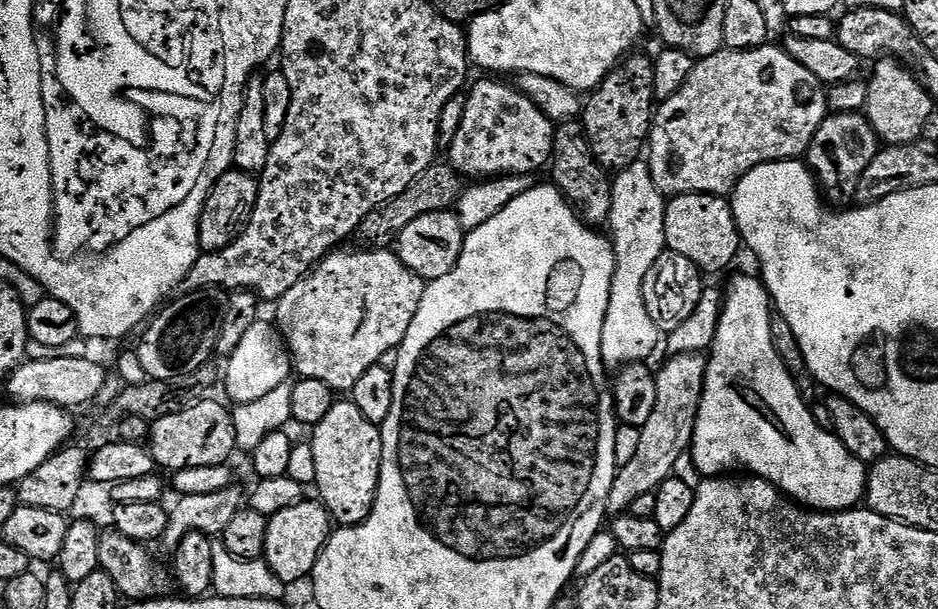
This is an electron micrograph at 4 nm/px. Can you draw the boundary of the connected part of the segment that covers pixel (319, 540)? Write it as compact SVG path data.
M305 498L300 503L271 516L262 559L286 586L292 586L299 580L307 581L316 568L320 551L327 544L333 528L334 521L323 503L316 498Z

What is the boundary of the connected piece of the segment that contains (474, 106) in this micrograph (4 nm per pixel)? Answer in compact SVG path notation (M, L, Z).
M484 78L467 93L466 114L446 156L461 177L495 178L532 176L539 168L547 169L552 159L554 122L526 98L519 87L499 84L499 79Z

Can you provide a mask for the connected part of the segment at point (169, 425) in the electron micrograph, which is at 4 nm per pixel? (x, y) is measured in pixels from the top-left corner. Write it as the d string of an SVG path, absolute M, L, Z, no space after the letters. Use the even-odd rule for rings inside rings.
M212 398L201 399L189 408L151 421L150 451L161 469L169 468L169 473L175 474L184 468L218 466L231 461L236 448L236 424L218 401L208 399Z

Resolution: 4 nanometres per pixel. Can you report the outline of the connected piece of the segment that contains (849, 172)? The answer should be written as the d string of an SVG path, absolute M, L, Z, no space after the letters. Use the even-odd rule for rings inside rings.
M833 112L825 116L822 126L818 126L810 142L806 163L829 205L848 206L853 203L862 170L870 166L877 151L876 132L870 126L867 116L858 112Z

